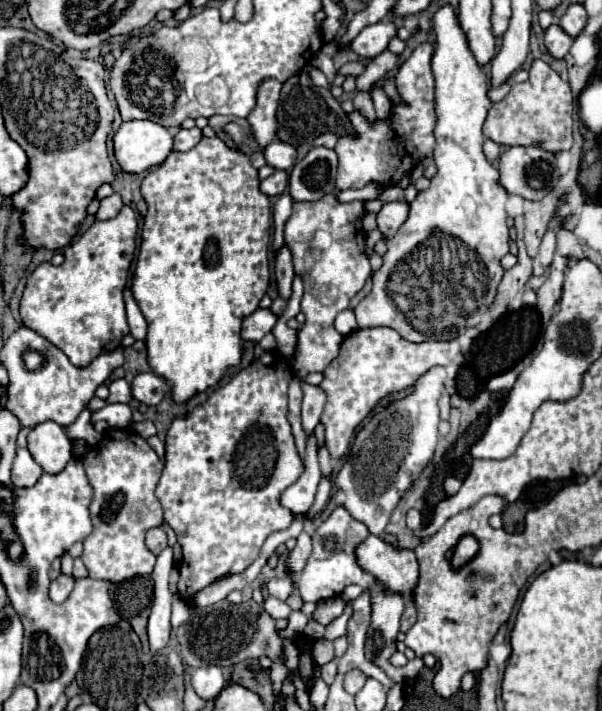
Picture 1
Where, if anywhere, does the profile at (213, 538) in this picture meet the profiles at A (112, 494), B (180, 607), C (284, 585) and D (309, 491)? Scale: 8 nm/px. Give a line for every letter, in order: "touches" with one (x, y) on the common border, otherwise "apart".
A: touches (154, 492)
B: touches (183, 597)
C: apart
D: touches (288, 487)

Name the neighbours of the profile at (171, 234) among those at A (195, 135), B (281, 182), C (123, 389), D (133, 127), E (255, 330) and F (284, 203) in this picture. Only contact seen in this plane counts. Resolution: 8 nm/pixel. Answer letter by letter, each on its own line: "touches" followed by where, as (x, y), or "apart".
A: touches (189, 149)
B: touches (263, 191)
C: apart
D: touches (159, 164)
E: touches (241, 324)
F: touches (271, 212)

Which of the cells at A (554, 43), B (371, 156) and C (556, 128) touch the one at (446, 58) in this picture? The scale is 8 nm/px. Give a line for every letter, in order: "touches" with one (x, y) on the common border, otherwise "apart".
A: apart
B: touches (434, 100)
C: touches (484, 121)

